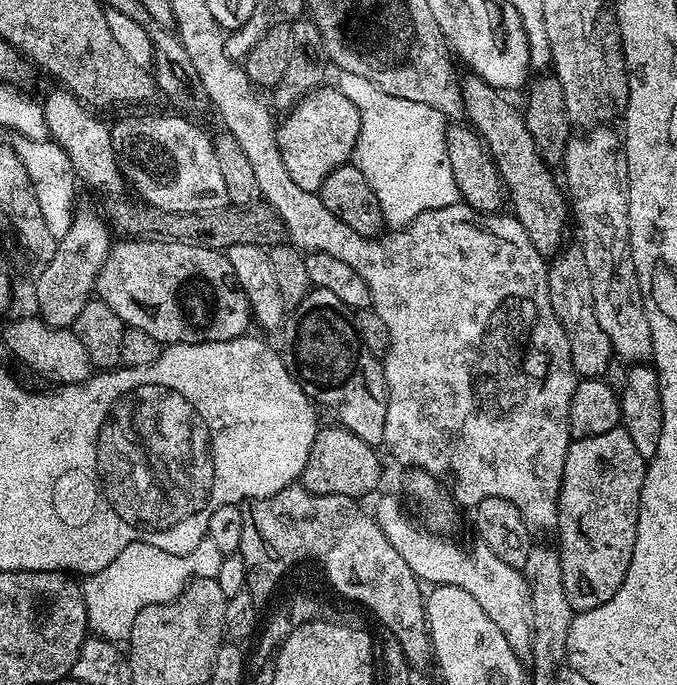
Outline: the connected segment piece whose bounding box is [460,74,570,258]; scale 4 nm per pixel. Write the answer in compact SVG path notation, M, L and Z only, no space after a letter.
M473 74L461 79L460 89L464 116L476 135L484 141L484 147L500 171L500 179L504 182L510 201L511 215L523 226L524 233L530 242L534 242L538 254L546 258L555 256L565 243L564 227L570 224L570 206L557 177L556 180L552 177L553 169L538 154L534 138L530 138L530 130L526 130L523 111L515 108L501 89L490 87L483 78Z

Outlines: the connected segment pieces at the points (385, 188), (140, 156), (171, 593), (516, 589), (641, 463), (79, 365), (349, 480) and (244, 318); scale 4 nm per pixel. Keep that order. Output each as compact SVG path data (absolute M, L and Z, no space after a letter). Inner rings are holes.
M340 72L338 87L358 108L360 133L354 163L376 191L378 206L389 229L405 228L418 214L438 210L460 200L460 191L446 154L446 118L438 110L378 90L358 74Z
M172 114L176 116L148 116L145 120L120 120L117 124L111 125L112 130L112 146L116 151L116 161L120 163L120 174L124 177L127 187L133 188L137 192L135 195L139 197L143 203L161 208L169 212L171 208L203 208L205 212L222 208L228 204L228 195L226 194L226 182L222 182L222 170L218 170L218 158L214 154L214 146L212 145L213 137L207 136L202 129L188 121L189 117L184 114Z
M208 538L194 546L192 556L166 554L166 550L158 550L158 546L146 548L142 542L126 546L126 550L122 550L122 554L118 554L118 558L110 562L110 566L93 572L83 581L89 629L95 635L103 636L105 640L127 641L134 626L134 618L138 618L138 614L146 610L146 606L170 602L184 591L196 573L202 578L216 578L226 557ZM144 552L148 554L148 565L145 568Z
M379 496L375 497L377 500L376 508L374 507L378 526L382 530L382 534L386 534L386 538L390 538L390 546L394 546L394 550L398 550L398 555L406 561L406 566L410 566L410 570L416 575L417 580L428 586L449 584L464 588L466 594L470 594L474 598L474 602L478 602L478 606L482 606L482 610L486 610L486 615L492 619L494 626L498 626L498 630L502 630L502 634L506 634L506 642L510 642L510 650L514 650L518 659L525 662L531 661L532 643L535 638L534 609L530 598L530 588L527 586L523 571L514 566L506 566L506 562L502 562L502 558L498 558L498 554L492 553L482 543L473 543L473 548L467 552L462 545L455 544L452 540L443 540L438 533L431 532L430 529L423 528L420 524L415 524L411 514L404 509L404 504L398 497Z
M623 427L569 443L554 532L560 535L561 582L573 613L594 610L618 594L634 554L645 471L646 461Z
M35 315L24 316L21 320L16 320L13 324L8 324L4 328L4 344L29 368L32 372L37 372L44 380L49 380L49 385L63 386L66 384L81 384L93 375L94 367L90 360L90 355L86 352L86 347L73 332L72 328L52 328L45 324L43 320Z
M317 427L314 446L310 446L310 458L306 458L306 466L304 473L300 475L299 483L303 484L308 492L314 494L342 494L353 498L364 498L367 492L375 493L377 491L375 488L380 484L380 456L376 452L379 451L373 445L362 442L358 434L350 434L344 427Z
M159 238L121 239L113 243L108 252L106 262L96 279L95 295L110 306L127 327L146 330L146 334L150 334L161 346L226 342L249 331L248 299L232 277L232 267L227 255L215 248L190 246Z

